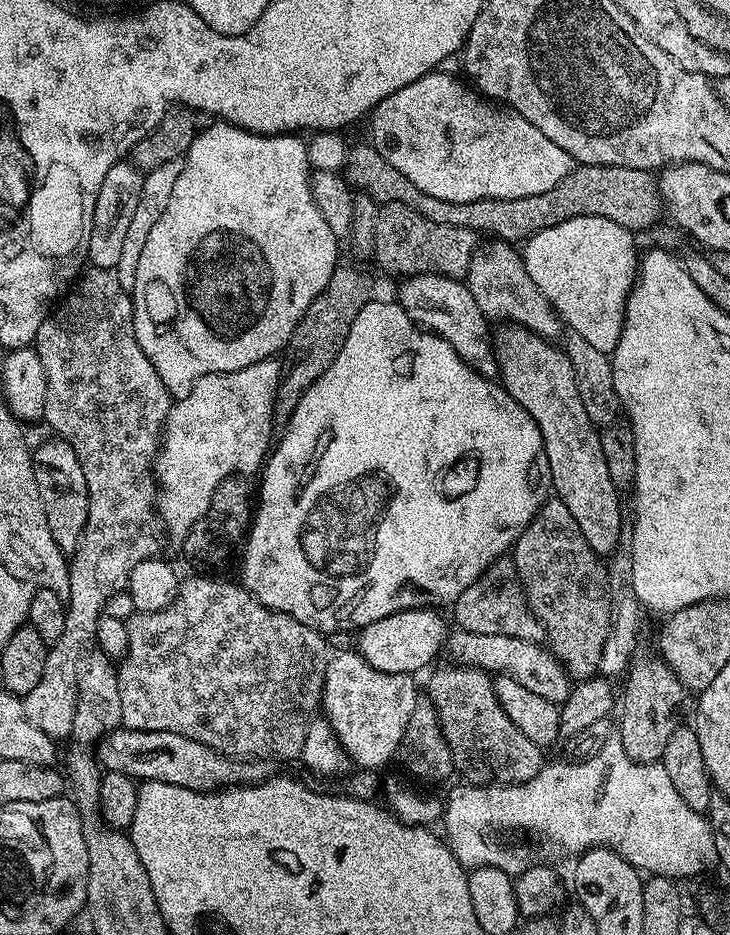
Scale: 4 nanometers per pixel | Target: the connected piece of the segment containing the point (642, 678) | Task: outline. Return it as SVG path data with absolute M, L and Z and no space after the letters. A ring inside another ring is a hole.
M656 654L644 656L641 660L633 659L626 673L627 680L628 690L624 696L622 694L622 703L618 708L618 735L622 746L626 754L640 764L663 761L666 742L670 742L670 734L674 734L681 723L680 707L686 695L684 681Z

